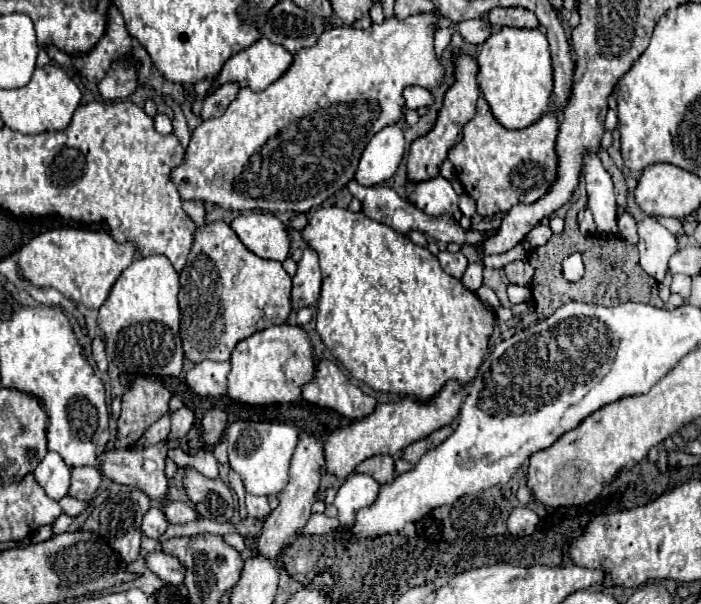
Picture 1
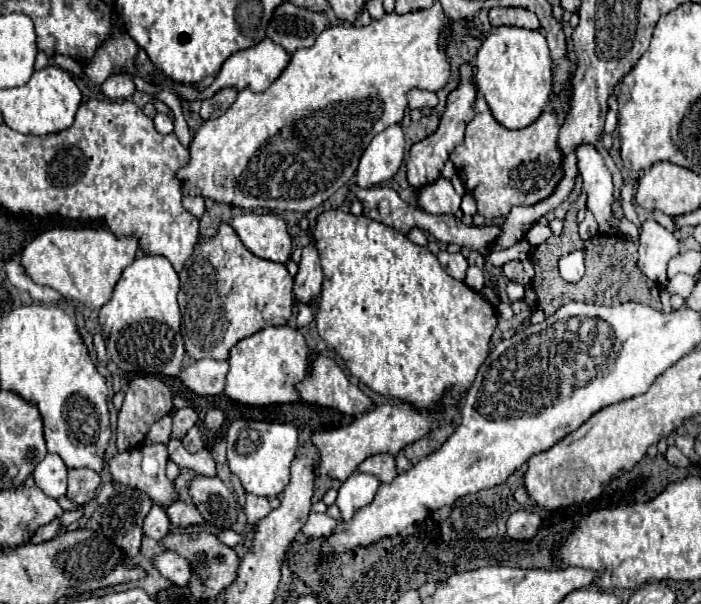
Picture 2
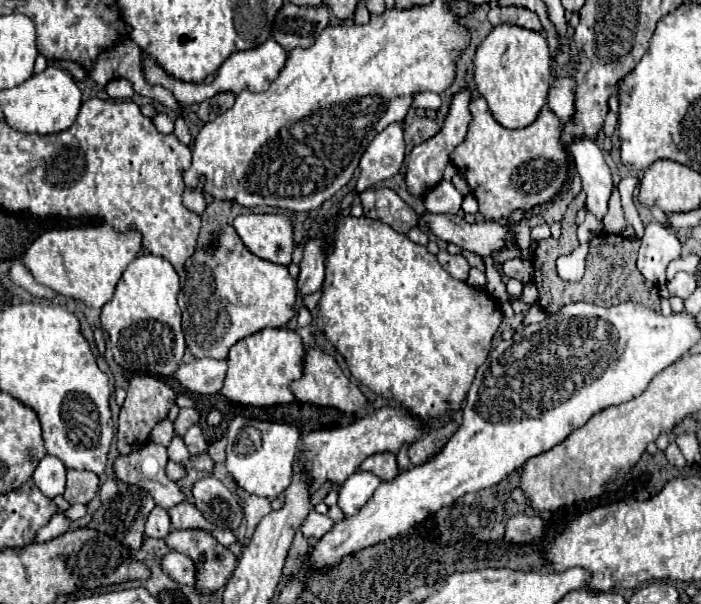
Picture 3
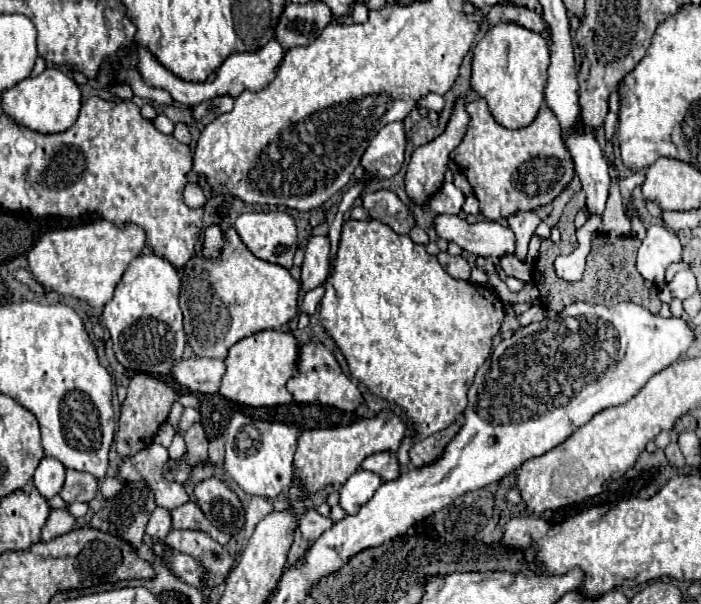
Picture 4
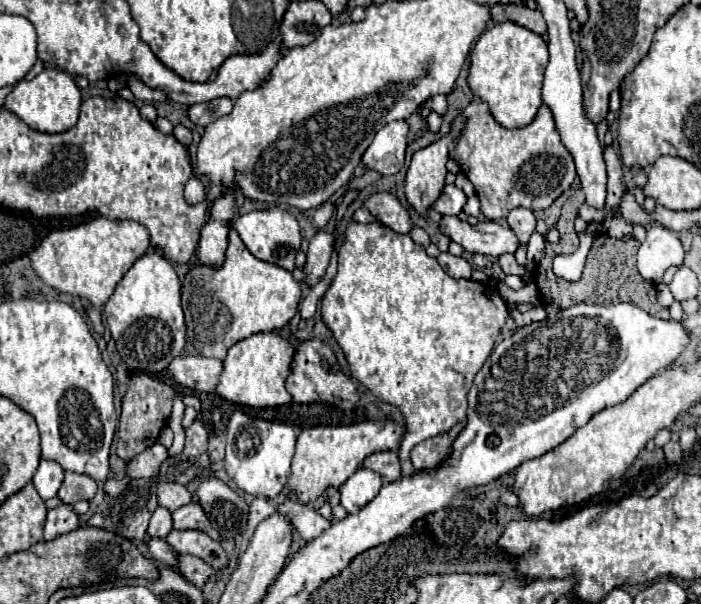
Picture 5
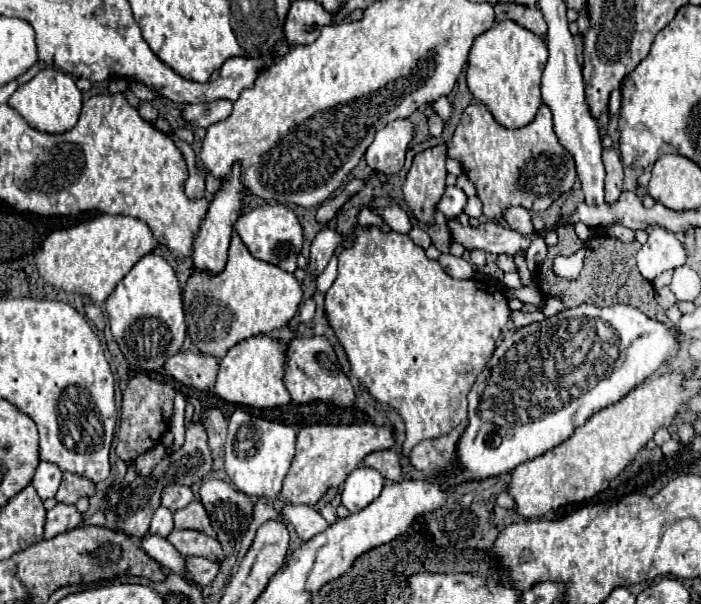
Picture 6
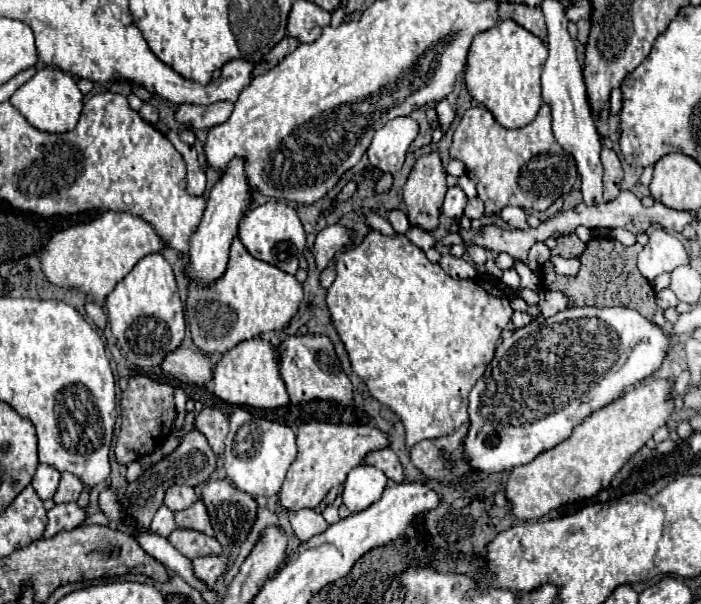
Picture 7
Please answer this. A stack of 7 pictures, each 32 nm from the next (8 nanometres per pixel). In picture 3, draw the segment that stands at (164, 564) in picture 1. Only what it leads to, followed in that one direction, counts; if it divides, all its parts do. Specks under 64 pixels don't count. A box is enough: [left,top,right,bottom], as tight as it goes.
[160,552,196,586]

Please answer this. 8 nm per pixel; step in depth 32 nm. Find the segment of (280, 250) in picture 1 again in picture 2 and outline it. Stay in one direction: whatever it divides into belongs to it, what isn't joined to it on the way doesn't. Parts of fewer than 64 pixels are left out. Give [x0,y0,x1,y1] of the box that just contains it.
[232,212,292,262]

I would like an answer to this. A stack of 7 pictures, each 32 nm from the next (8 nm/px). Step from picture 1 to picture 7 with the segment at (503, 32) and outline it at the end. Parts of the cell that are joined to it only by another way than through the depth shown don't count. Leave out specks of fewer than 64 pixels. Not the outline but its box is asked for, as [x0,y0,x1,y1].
[466,20,548,128]

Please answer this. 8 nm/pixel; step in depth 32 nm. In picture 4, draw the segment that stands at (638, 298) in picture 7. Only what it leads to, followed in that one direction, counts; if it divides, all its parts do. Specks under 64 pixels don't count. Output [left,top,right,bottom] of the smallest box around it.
[534,234,660,314]

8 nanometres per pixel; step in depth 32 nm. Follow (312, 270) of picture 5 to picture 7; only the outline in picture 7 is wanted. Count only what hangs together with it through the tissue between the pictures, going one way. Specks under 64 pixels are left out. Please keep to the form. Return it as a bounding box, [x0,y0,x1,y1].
[312,224,350,270]

